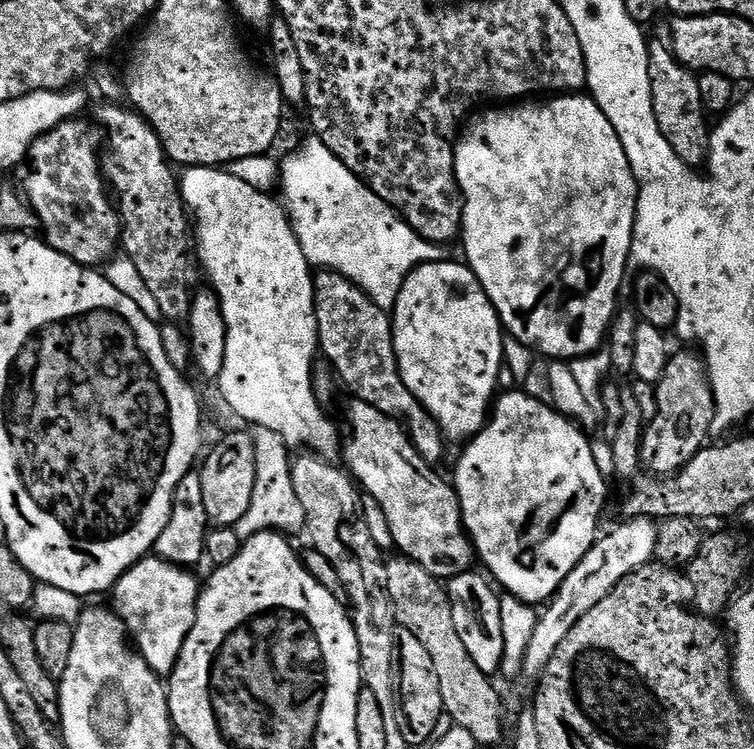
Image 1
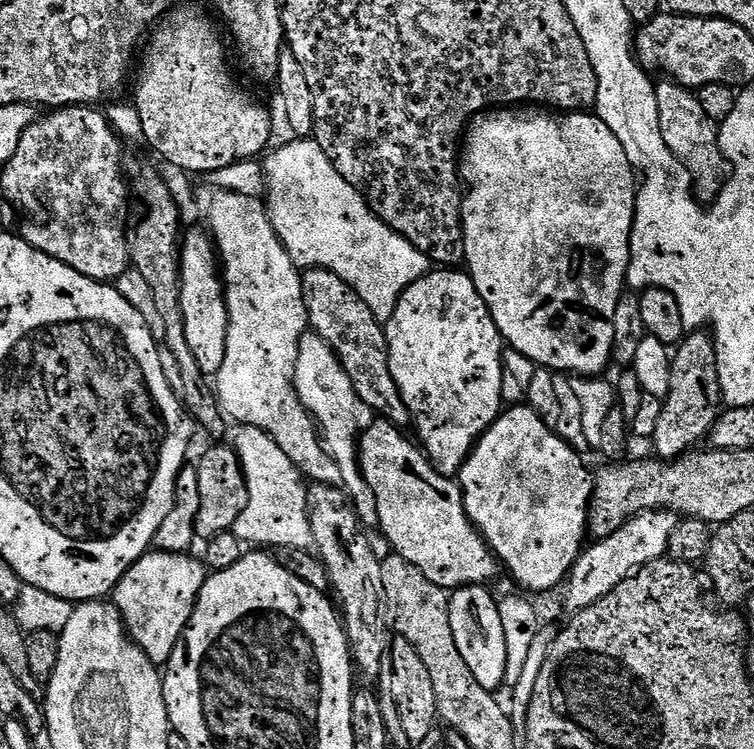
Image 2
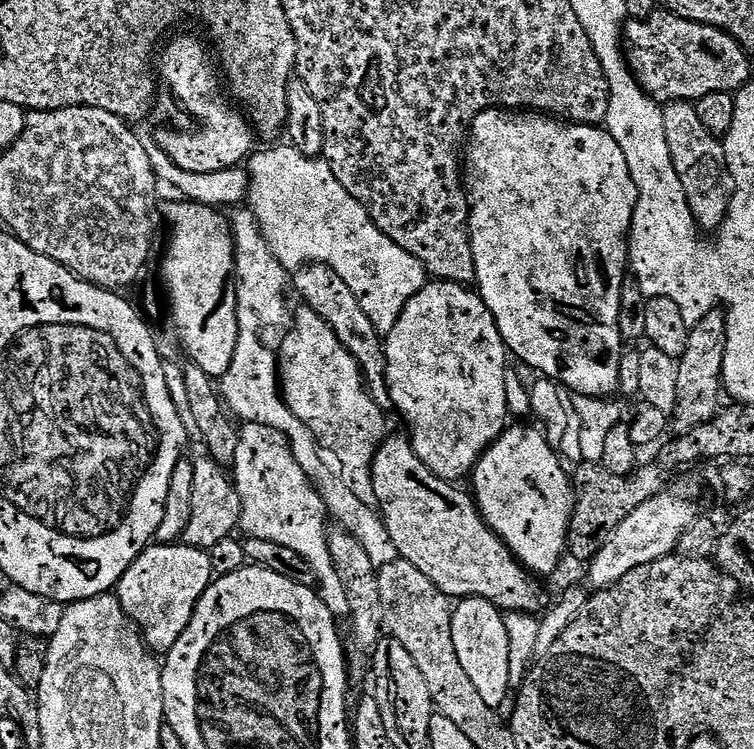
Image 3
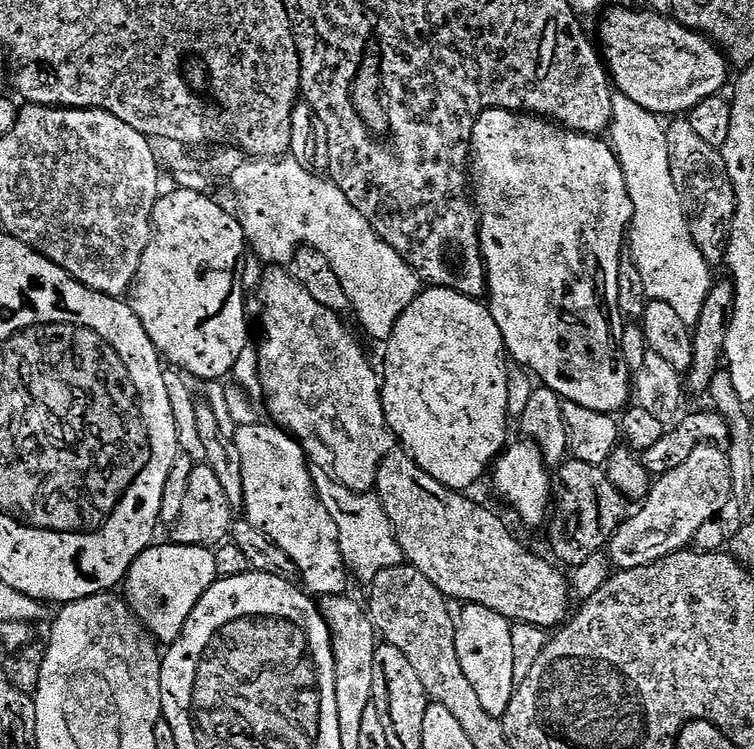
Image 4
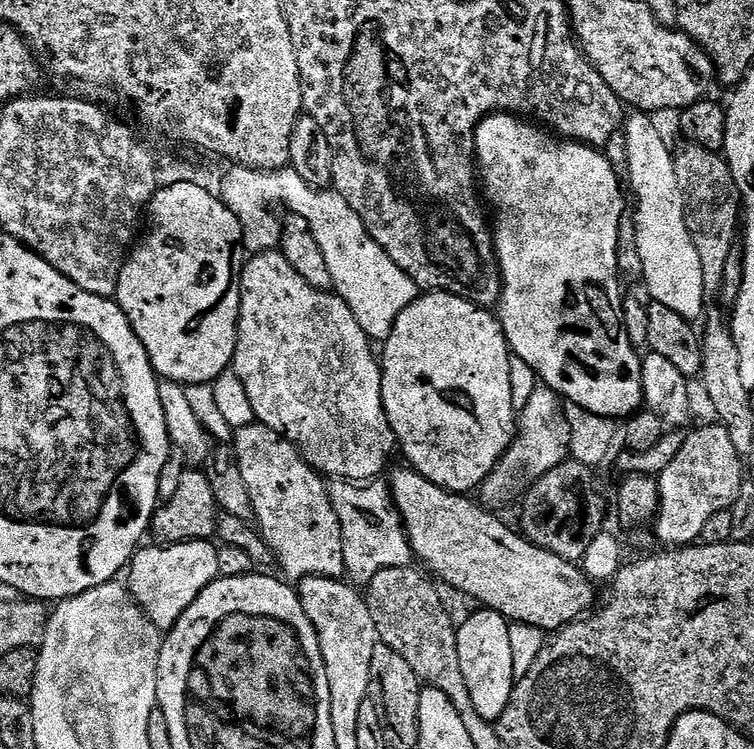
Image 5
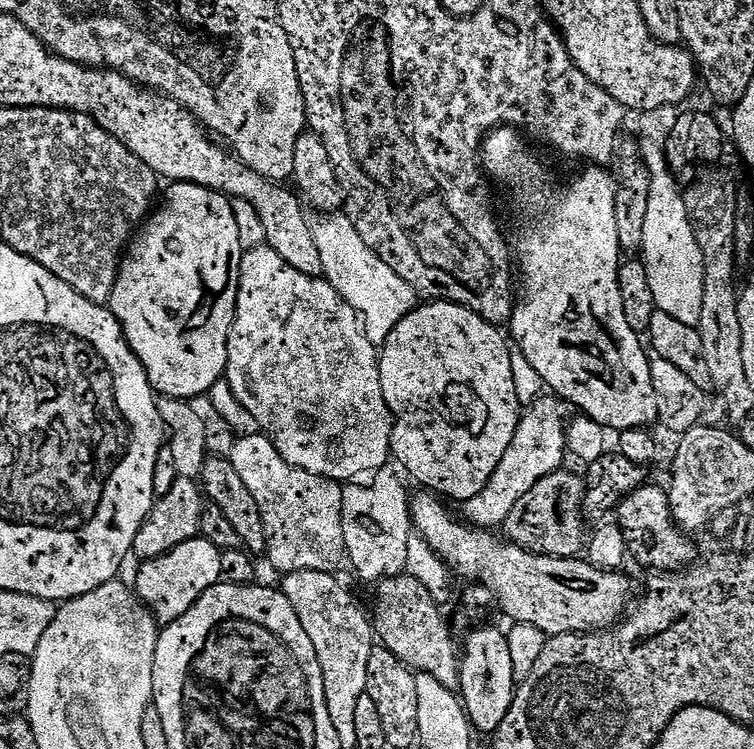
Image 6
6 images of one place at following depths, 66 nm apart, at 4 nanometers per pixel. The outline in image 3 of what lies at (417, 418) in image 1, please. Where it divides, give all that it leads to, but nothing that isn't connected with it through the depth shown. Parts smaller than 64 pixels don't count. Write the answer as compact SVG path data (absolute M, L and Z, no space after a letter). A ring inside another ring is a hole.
M311 262L295 269L290 284L294 292L296 288L297 294L308 303L305 305L310 311L318 314L328 323L330 330L334 330L338 342L342 342L342 346L350 350L360 367L360 375L364 377L366 391L372 401L382 410L391 409L392 399L384 377L384 340L376 333L374 326L370 326L370 318L366 318L362 306L358 306L358 298L354 298L350 286L346 286L346 282L342 282L342 278L338 278L338 274L330 270L330 266Z

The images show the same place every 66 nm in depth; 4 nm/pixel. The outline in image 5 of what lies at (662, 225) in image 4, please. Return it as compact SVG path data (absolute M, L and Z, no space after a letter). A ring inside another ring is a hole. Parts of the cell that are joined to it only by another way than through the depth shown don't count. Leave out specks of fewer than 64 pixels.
M632 114L623 121L622 136L624 132L624 152L628 155L628 180L632 183L632 192L636 195L636 210L634 217L637 228L638 254L641 255L645 276L643 287L648 287L651 299L662 306L670 306L674 314L689 322L696 322L705 315L706 297L704 283L702 282L702 262L698 262L698 250L694 250L694 242L686 230L684 221L684 203L680 192L676 188L674 178L674 152L666 141L660 137L656 124L651 115Z

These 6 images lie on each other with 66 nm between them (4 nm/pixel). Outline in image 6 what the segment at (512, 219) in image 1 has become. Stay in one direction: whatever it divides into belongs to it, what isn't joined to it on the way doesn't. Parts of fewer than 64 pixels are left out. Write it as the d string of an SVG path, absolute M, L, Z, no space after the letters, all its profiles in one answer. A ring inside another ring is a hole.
M501 126L501 127L498 127L498 128L493 128L493 129L492 129L492 131L491 131L491 132L489 132L489 133L488 133L488 135L487 135L487 136L485 136L485 137L484 137L484 142L483 142L483 145L482 145L482 168L483 168L483 171L484 171L484 172L485 172L485 173L487 173L487 175L488 175L488 176L489 176L489 177L491 177L491 179L492 179L492 180L493 180L493 181L495 181L495 180L494 180L494 179L496 179L496 180L497 180L497 182L498 182L498 183L500 183L500 184L501 184L501 186L502 186L502 187L504 187L504 192L505 192L505 194L506 194L506 195L508 195L508 200L509 200L509 202L510 202L510 203L512 203L512 212L513 212L513 214L514 214L514 215L516 215L516 244L515 244L515 240L514 240L514 256L515 256L515 259L516 259L516 260L517 260L517 261L518 261L518 272L519 272L519 276L518 276L518 280L519 280L519 283L520 283L520 280L521 280L521 282L522 282L522 283L524 283L524 297L522 297L522 298L521 298L521 300L520 300L520 297L519 297L519 299L517 299L517 300L516 300L516 301L515 301L515 304L514 304L514 307L513 307L513 310L512 310L512 318L511 318L511 321L510 321L510 329L511 329L511 328L512 328L512 336L513 336L513 337L512 337L512 336L511 336L511 339L512 339L512 340L513 340L513 341L514 341L514 344L515 344L515 340L514 340L514 339L516 339L516 344L517 344L517 345L516 345L516 344L515 344L515 347L516 347L516 348L517 348L517 349L518 349L518 352L519 352L519 348L518 348L518 347L520 347L520 352L521 352L521 354L522 354L522 355L524 355L524 360L525 360L525 362L526 362L526 363L528 363L528 364L529 364L529 366L530 366L530 367L532 367L532 368L533 368L533 370L534 370L534 371L536 371L536 372L537 372L537 374L538 374L538 375L540 375L540 376L541 376L541 378L542 378L542 379L544 379L544 380L545 380L545 382L546 382L546 383L548 383L548 384L549 384L549 386L550 386L550 387L552 387L552 388L553 388L553 390L554 390L554 391L556 391L556 392L557 392L557 394L558 394L558 395L560 395L560 396L561 396L561 398L560 398L560 397L559 397L559 399L560 399L560 400L561 400L561 401L564 401L564 400L569 400L569 402L570 402L570 403L572 403L572 404L573 404L573 406L574 406L574 407L576 407L576 408L581 408L581 409L578 409L578 410L579 410L579 411L580 411L580 412L581 412L581 413L583 413L583 415L585 415L585 416L588 416L588 417L589 417L589 418L590 418L590 419L592 419L592 420L593 420L593 421L594 421L594 422L596 422L596 423L598 423L598 424L601 424L601 425L603 425L603 426L604 426L604 428L605 428L605 429L608 429L608 430L612 430L612 428L616 428L616 429L615 429L615 430L623 430L623 429L647 429L647 428L648 428L648 427L649 427L649 426L650 426L650 425L648 425L648 424L653 424L653 425L655 425L655 424L656 424L656 423L657 423L657 420L658 420L658 398L654 398L654 386L653 386L653 385L652 385L652 383L651 383L651 382L650 382L650 366L651 366L651 365L652 365L652 360L651 360L651 359L650 359L650 356L649 356L649 353L648 353L648 352L647 352L647 351L646 351L646 348L645 348L645 345L644 345L644 344L643 344L643 343L642 343L642 336L641 336L641 333L638 333L638 332L636 332L636 331L634 331L634 330L633 330L633 329L632 329L632 327L631 327L631 326L630 326L630 322L626 322L626 314L625 314L625 313L624 313L624 311L623 311L623 310L622 310L622 294L621 294L621 293L620 293L620 265L621 265L621 263L622 263L622 251L621 251L621 249L620 249L620 246L619 246L619 240L618 240L618 231L617 231L617 219L616 219L616 218L614 218L614 198L615 198L615 190L616 190L616 181L615 181L615 179L614 179L614 176L613 176L613 173L612 173L612 172L611 172L611 171L608 171L608 170L605 170L605 169L604 169L604 168L603 168L603 167L600 167L600 166L588 166L588 167L585 167L585 169L586 169L586 170L585 170L585 172L580 172L580 173L578 173L578 174L577 174L577 176L576 176L576 177L574 177L574 178L573 178L573 180L568 180L568 181L566 181L566 182L565 182L565 184L559 184L559 182L558 182L558 181L556 181L556 180L555 180L555 178L554 178L554 177L552 177L552 172L551 172L551 170L550 170L550 169L548 169L548 168L547 168L547 166L546 166L546 165L544 165L544 164L543 164L543 162L542 162L542 161L540 161L540 160L539 160L539 158L538 158L538 157L536 157L536 156L535 156L535 154L534 154L534 153L532 153L532 148L531 148L531 146L532 146L532 147L533 147L533 145L532 145L532 144L531 144L531 143L529 143L529 141L528 141L528 140L527 140L527 139L525 139L525 137L524 137L524 136L523 136L523 135L521 135L521 133L520 133L520 132L519 132L519 131L517 131L517 129L514 129L514 128L506 128L506 127L503 127L503 126Z

